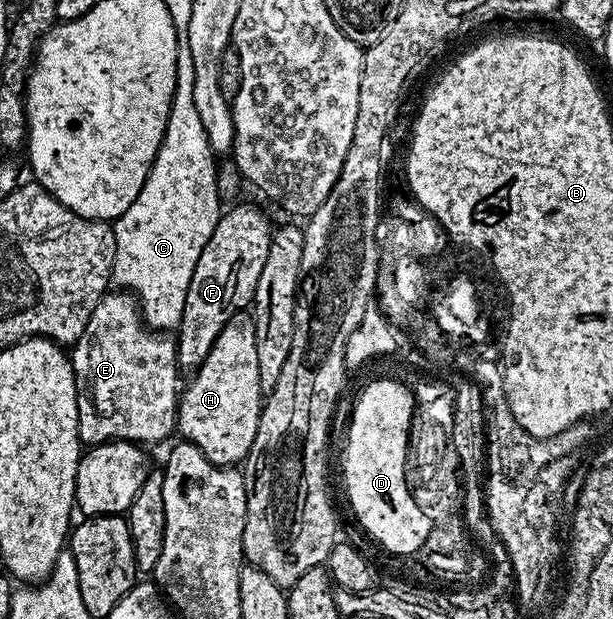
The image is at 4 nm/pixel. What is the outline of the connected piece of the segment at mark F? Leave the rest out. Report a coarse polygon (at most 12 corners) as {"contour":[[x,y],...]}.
{"contour":[[234,206],[188,283],[178,368],[193,372],[253,303],[272,225]]}

